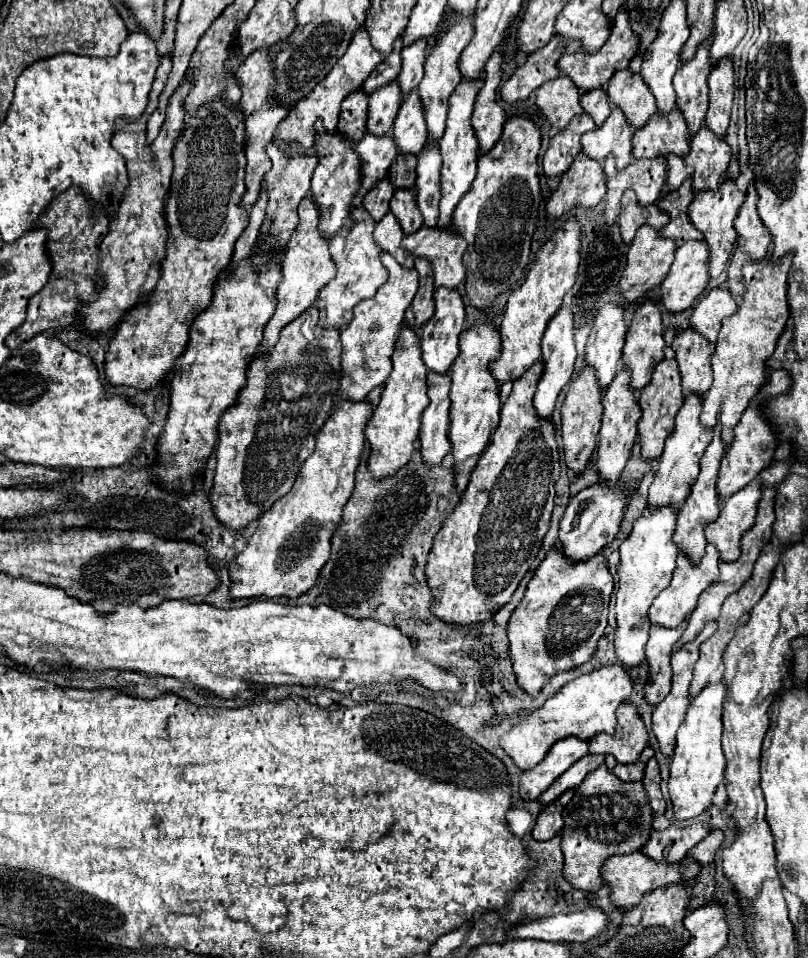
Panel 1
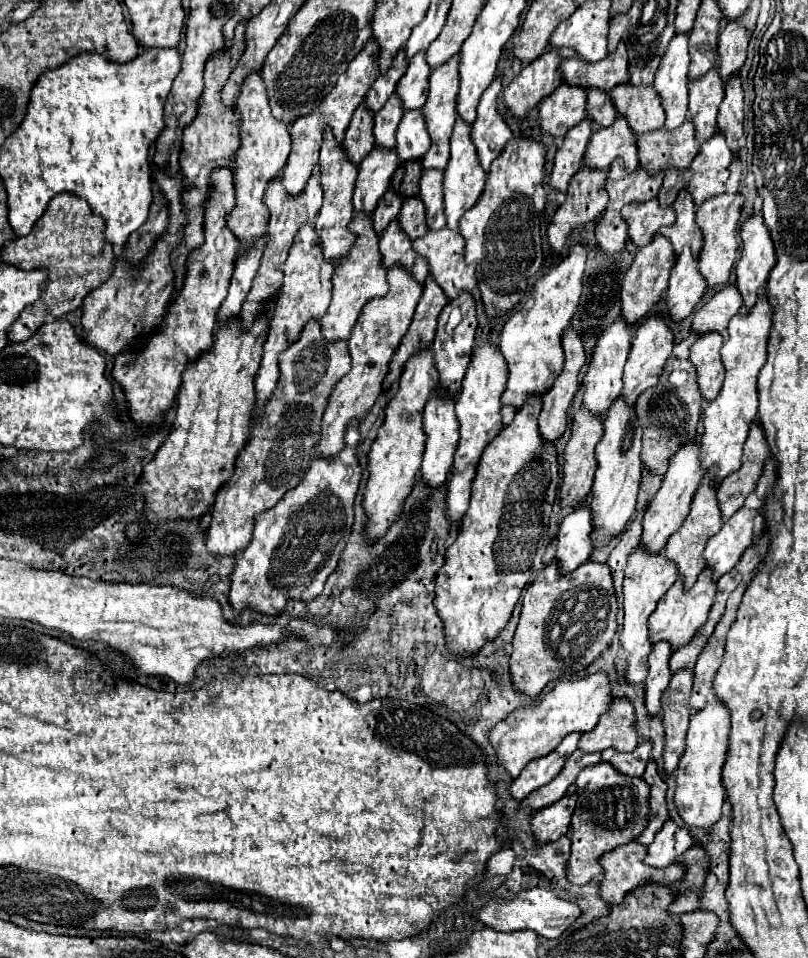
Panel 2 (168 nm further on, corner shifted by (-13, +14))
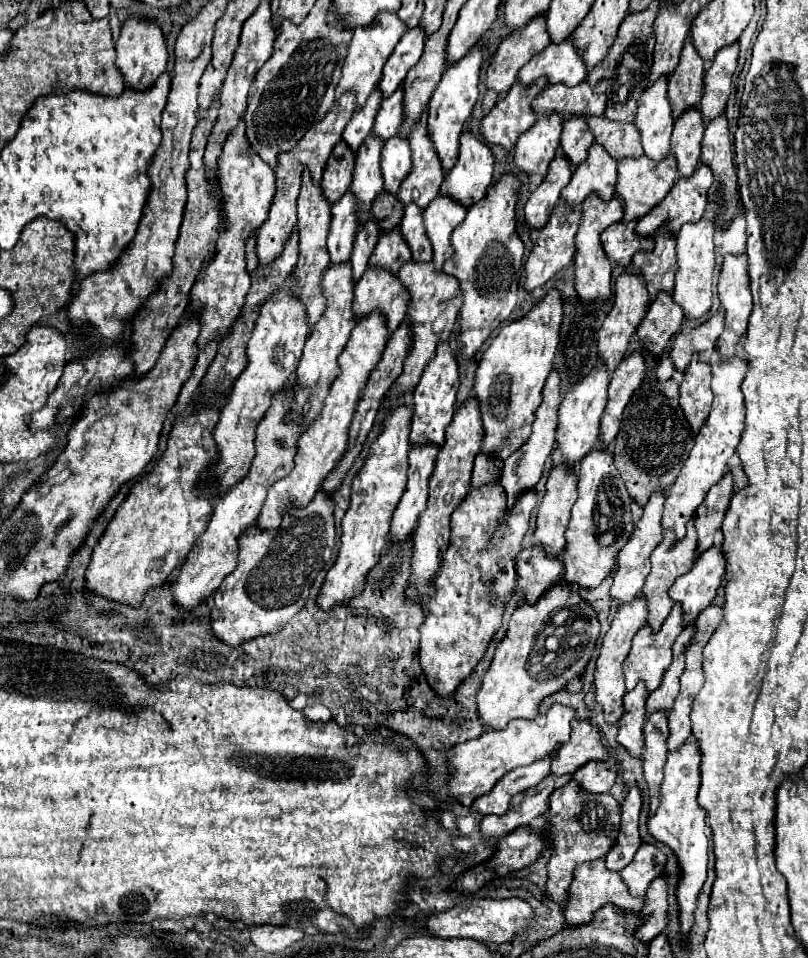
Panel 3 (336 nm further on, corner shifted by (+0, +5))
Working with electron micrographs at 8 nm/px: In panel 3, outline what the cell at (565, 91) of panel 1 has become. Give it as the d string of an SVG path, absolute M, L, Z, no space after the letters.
M538 117L538 121L520 135L514 147L514 163L526 175L546 175L550 161L556 157L560 147L562 117Z

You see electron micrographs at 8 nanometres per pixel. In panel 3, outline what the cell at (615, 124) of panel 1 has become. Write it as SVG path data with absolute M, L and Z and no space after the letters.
M592 145L588 159L580 163L572 175L570 185L562 191L562 199L570 209L582 205L582 201L596 193L600 199L608 201L614 197L614 183L618 163L600 145Z

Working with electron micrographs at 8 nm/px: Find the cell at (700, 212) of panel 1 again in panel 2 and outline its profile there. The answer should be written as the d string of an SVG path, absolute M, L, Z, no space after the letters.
M717 194L713 198L707 198L701 206L697 206L697 224L703 230L703 248L701 248L701 260L699 260L699 270L705 276L707 284L711 288L727 284L731 268L737 258L737 224L741 218L741 208L743 208L743 194Z

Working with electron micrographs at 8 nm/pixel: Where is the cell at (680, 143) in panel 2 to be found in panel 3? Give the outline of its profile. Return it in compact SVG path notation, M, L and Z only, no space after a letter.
M668 155L668 159L656 163L648 157L640 157L640 159L622 159L618 163L618 181L616 181L616 195L622 199L622 209L624 209L624 217L622 223L630 223L636 219L642 219L652 207L656 207L666 193L672 189L672 185L678 179L678 169L676 169L676 159L674 155Z

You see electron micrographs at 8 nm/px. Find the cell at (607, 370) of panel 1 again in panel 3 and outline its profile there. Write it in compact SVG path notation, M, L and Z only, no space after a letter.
M598 363L596 369L584 377L578 385L574 385L558 411L558 429L556 429L556 445L562 451L562 459L566 467L574 467L584 455L588 455L598 445L600 435L600 417L608 403L608 369Z

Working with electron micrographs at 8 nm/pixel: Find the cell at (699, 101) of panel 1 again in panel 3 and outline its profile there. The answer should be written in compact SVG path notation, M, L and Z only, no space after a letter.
M692 109L682 113L672 131L672 153L678 161L678 175L690 177L700 163L700 141L704 133L704 123L700 111Z

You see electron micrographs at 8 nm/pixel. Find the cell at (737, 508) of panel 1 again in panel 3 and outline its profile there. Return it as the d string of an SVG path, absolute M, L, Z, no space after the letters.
M714 545L698 557L692 571L678 577L676 583L670 587L670 599L682 605L684 627L696 623L698 615L708 605L712 605L716 591L722 585L724 571L726 567L722 557L722 545Z

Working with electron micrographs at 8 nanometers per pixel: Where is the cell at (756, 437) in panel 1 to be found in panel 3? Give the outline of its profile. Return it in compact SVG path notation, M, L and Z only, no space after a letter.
M726 473L720 483L716 483L704 503L696 509L696 517L694 517L694 525L698 531L698 547L696 547L696 555L704 553L706 549L710 549L714 545L714 537L720 531L720 525L724 521L728 503L732 499L732 475Z

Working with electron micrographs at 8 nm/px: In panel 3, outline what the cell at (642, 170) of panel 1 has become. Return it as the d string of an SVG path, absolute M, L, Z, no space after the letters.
M592 195L584 201L582 205L582 221L580 221L580 227L578 227L578 233L576 233L576 255L574 255L574 289L576 289L576 295L578 299L588 305L588 303L602 303L602 301L608 301L610 295L612 295L612 287L610 287L610 259L606 257L598 237L600 233L618 223L622 219L622 205L620 205L620 199L612 199L612 201L602 201L598 199L598 195Z

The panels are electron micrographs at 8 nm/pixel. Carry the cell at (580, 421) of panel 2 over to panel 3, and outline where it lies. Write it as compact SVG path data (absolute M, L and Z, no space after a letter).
M556 465L546 483L546 495L538 507L534 537L546 555L558 557L564 551L564 531L568 527L570 509L576 501L576 471Z

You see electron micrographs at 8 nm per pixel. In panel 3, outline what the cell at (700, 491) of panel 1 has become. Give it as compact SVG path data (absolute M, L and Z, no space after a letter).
M694 521L688 523L688 533L686 533L686 537L684 537L682 541L676 541L674 535L672 535L672 531L668 531L668 533L664 535L662 543L652 551L652 557L650 557L650 559L652 559L652 571L650 571L650 575L646 577L646 583L644 583L644 587L642 587L642 595L644 595L646 603L648 603L648 621L646 621L646 625L648 625L652 631L658 631L658 629L662 627L664 619L668 617L670 607L674 605L672 599L668 597L668 589L670 589L670 585L672 585L680 575L684 575L684 573L688 573L688 571L692 569L692 563L696 561L694 551L696 551L696 529L694 529Z

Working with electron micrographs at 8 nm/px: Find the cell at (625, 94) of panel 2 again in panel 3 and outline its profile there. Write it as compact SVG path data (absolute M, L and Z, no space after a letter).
M592 117L586 119L594 141L602 145L610 157L626 159L626 157L642 157L642 145L640 145L640 133L634 123L618 123L610 121L606 117Z

